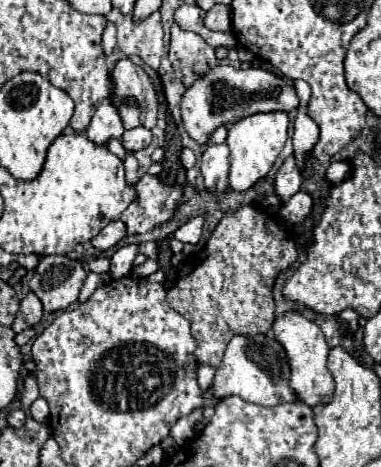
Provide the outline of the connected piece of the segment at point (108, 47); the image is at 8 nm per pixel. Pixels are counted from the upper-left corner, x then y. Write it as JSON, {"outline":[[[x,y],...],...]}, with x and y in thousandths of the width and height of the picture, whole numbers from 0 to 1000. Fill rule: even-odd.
{"outline":[[[283,51],[283,60],[273,64],[268,103],[273,103],[273,116],[278,116],[278,120],[289,120],[294,107],[304,103],[304,60],[299,60],[299,51]]]}

